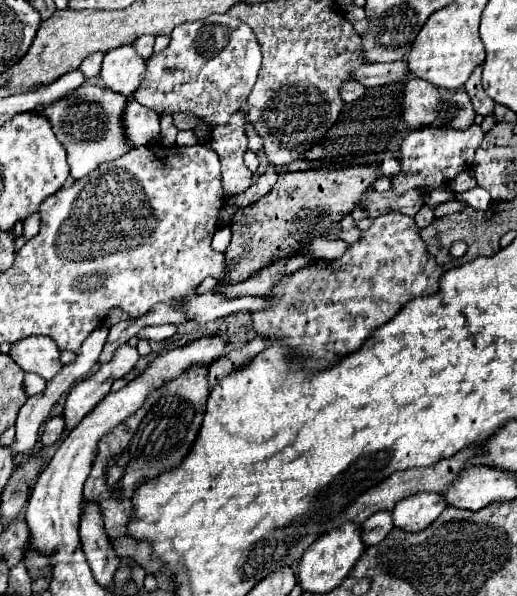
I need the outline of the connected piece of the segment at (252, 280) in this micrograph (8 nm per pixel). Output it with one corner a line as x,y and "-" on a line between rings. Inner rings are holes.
294,256
294,258
288,258
288,260
282,260
282,262
276,262
276,264
270,264
266,266
264,270
252,274
248,280
244,280
242,284
236,284
236,286
216,286
216,292
224,294
224,296
244,296
244,294
252,294
252,296
258,296
258,294
264,294
264,292
270,292
284,276
290,276
294,272
298,272
300,268
312,264
310,258
306,256

